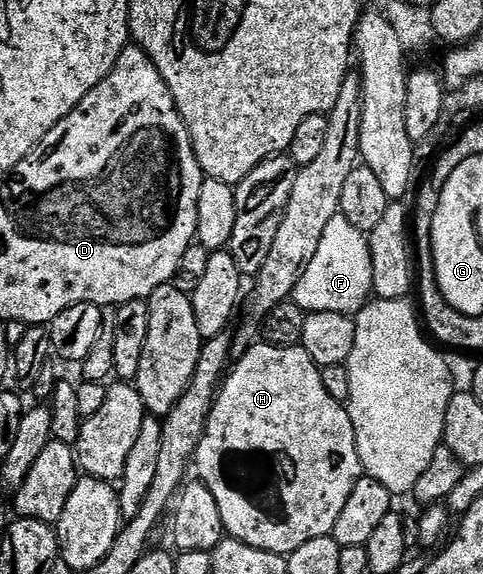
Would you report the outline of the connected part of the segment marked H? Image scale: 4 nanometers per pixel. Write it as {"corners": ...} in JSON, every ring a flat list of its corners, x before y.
{"corners":[[257,343,244,353,236,364,234,369,232,366,228,370,213,402,205,424,205,432,201,434,201,442,198,444,195,456,196,476,209,488,211,495,215,495,215,503,219,505,219,515,225,524,225,532,230,538,263,551,288,555,308,540,332,534,335,519,339,519,339,511,343,511,343,503,347,503,347,495,351,495,351,487,355,487,358,477,363,473,356,449,355,427,352,426,346,406,342,402,331,399,331,395,327,395,327,387,323,387,321,369,311,359,311,355,307,355,305,349]]}

